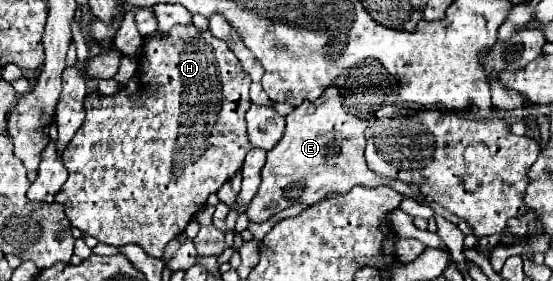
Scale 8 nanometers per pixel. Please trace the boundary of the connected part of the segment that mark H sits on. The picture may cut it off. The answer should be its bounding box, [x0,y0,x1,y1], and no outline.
[54,24,252,258]

